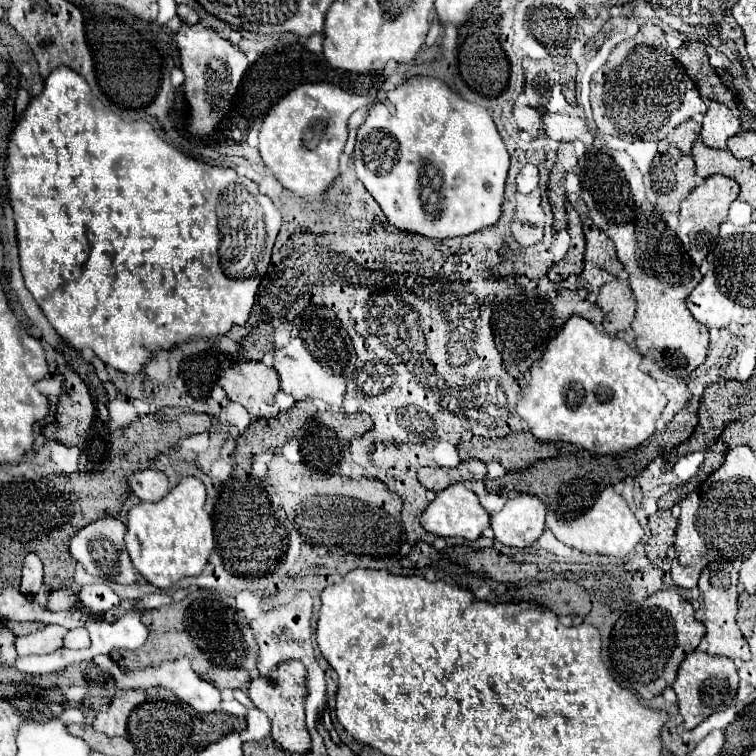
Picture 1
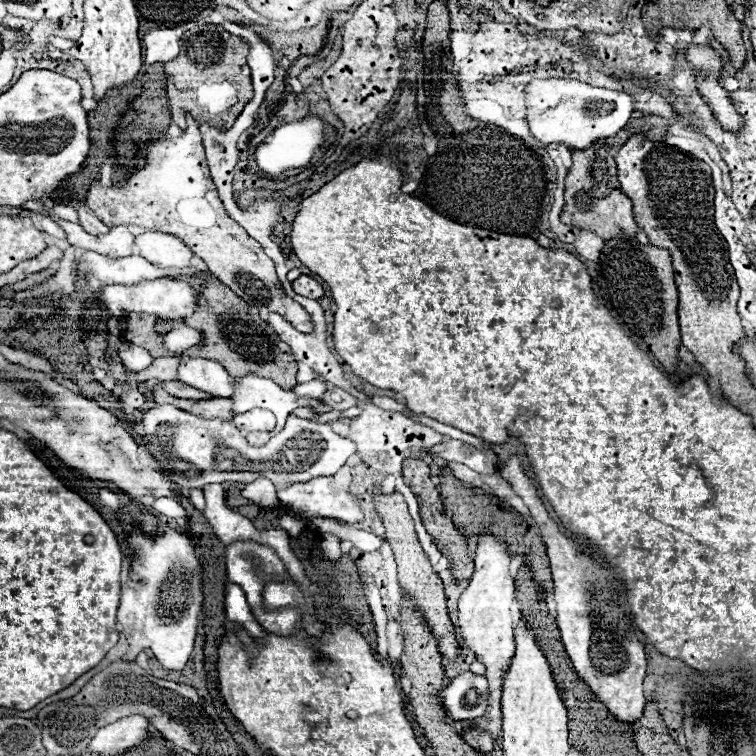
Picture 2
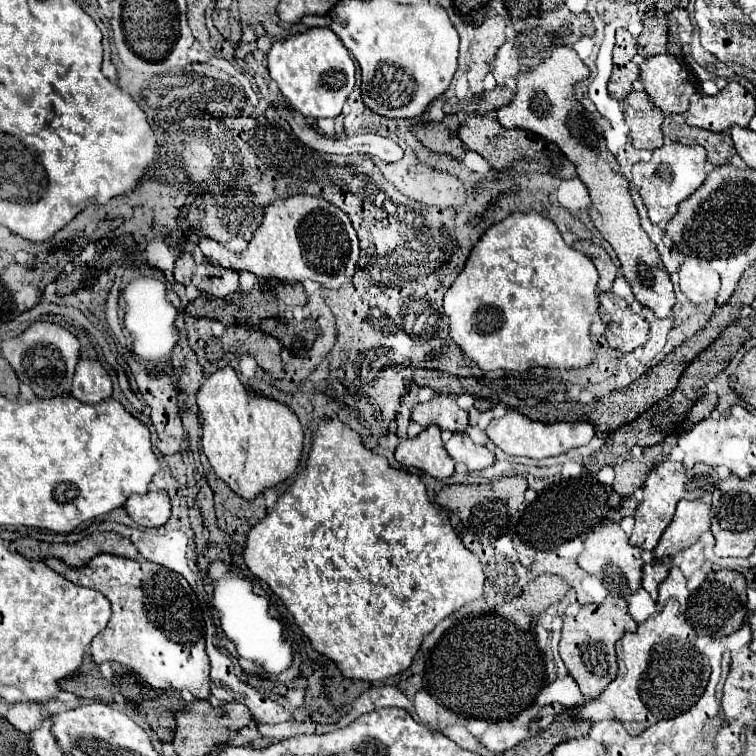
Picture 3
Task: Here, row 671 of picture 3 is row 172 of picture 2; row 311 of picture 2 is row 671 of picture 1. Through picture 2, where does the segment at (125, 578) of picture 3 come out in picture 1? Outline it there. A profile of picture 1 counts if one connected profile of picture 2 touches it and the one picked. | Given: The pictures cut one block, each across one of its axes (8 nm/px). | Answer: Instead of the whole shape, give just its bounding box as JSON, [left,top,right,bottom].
[248,660,310,754]

